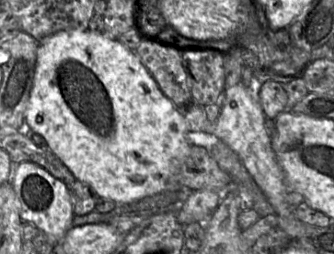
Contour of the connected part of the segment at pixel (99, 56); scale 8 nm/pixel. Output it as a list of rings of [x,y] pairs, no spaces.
[[[88,29],[62,30],[39,41],[33,85],[24,122],[32,132],[44,138],[49,149],[70,170],[75,180],[88,185],[97,197],[110,199],[117,205],[130,205],[163,191],[182,191],[182,187],[174,182],[174,175],[188,156],[192,146],[186,138],[190,131],[187,129],[184,119],[184,109],[176,107],[162,93],[135,52],[126,48],[118,39],[105,33],[96,33]]]

